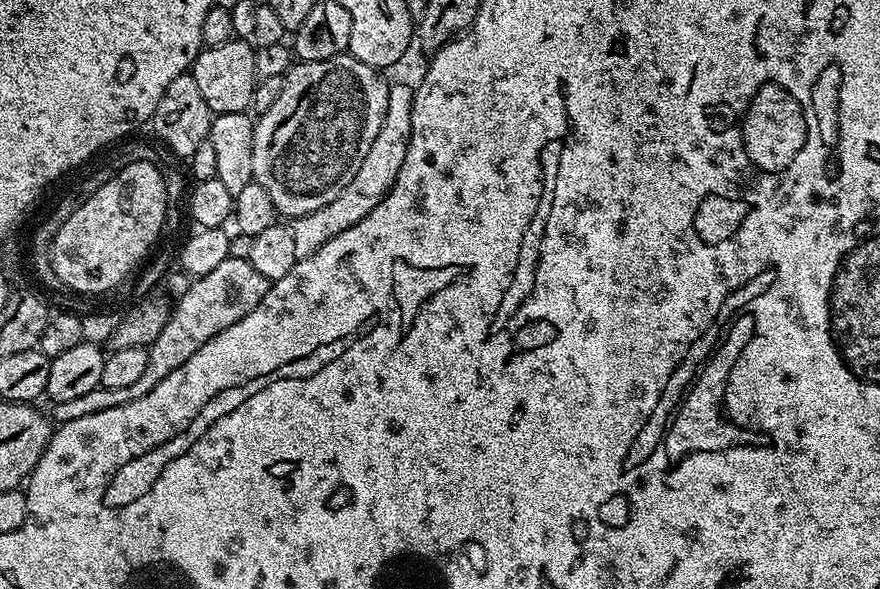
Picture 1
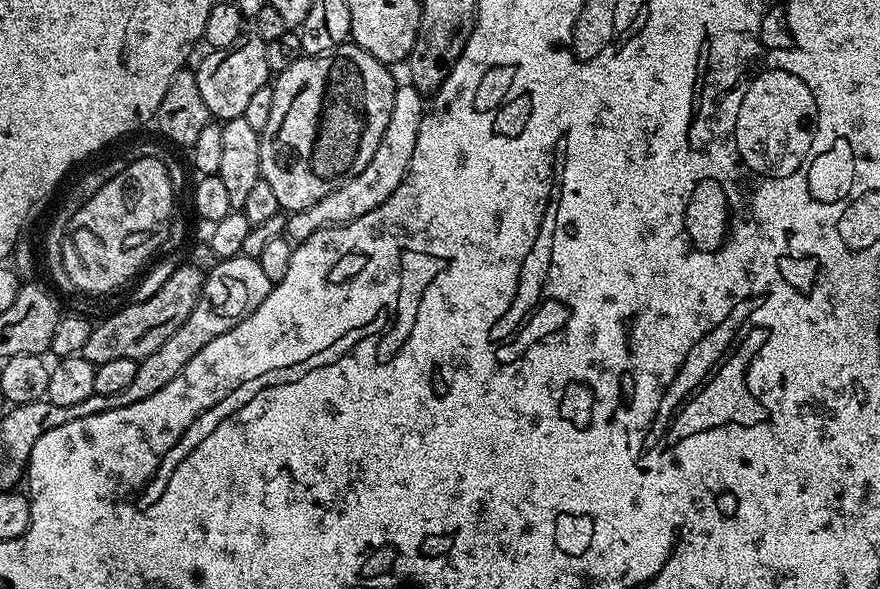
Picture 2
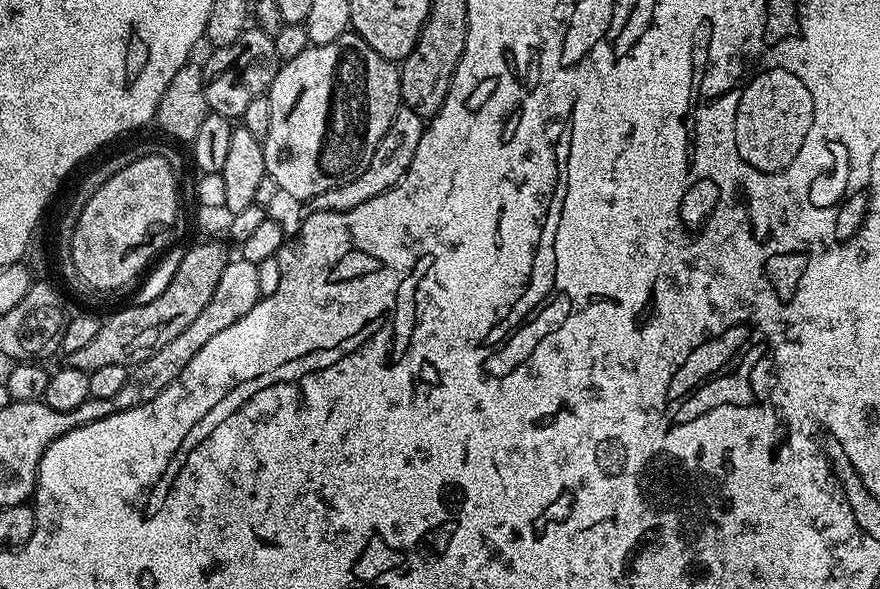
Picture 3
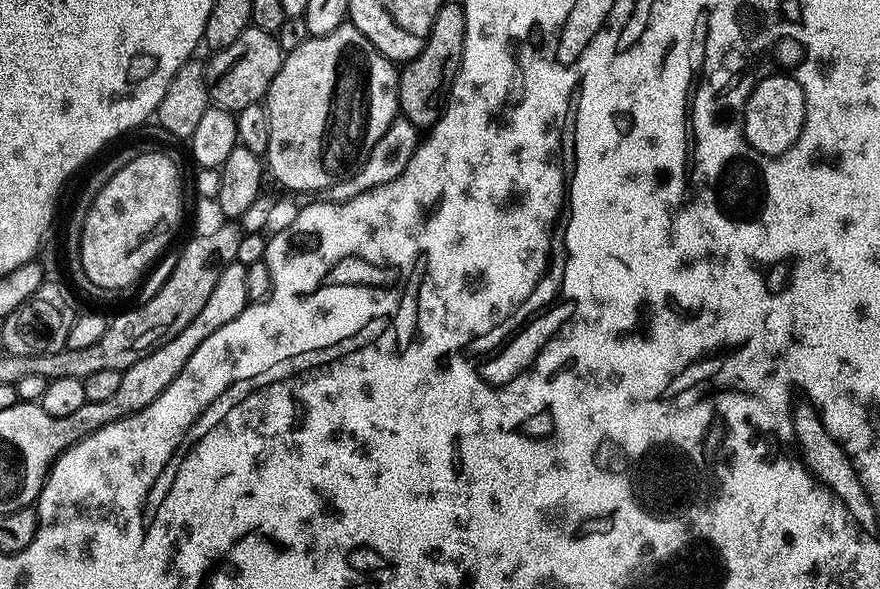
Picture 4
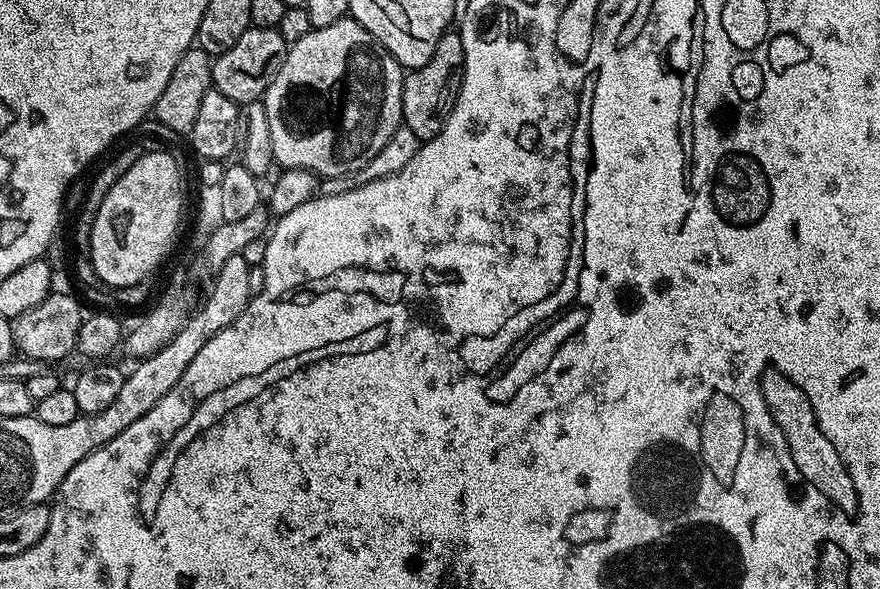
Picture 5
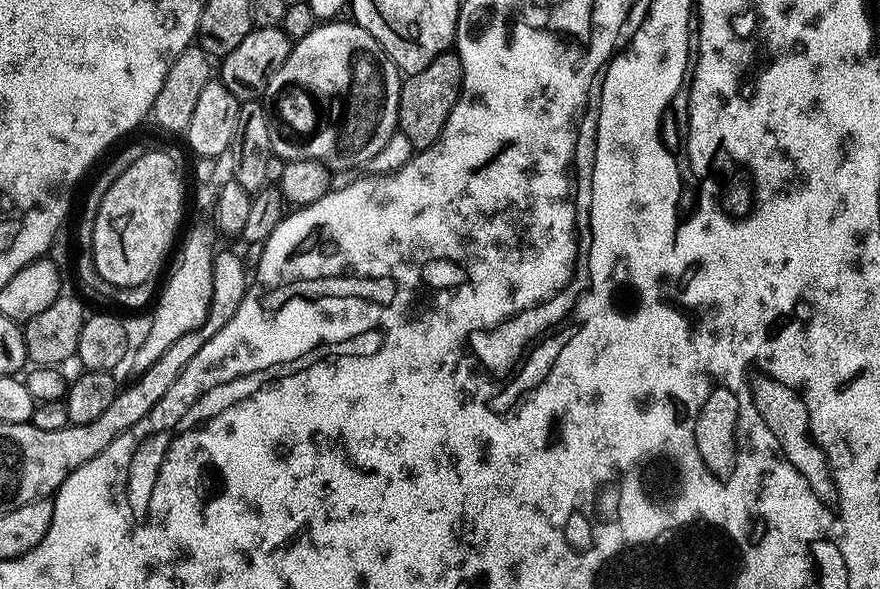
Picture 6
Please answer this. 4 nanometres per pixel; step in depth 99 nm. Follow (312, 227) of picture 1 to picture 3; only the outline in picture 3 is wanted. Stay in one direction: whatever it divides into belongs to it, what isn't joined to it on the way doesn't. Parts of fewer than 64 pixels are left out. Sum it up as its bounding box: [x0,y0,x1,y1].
[306,106,426,212]

